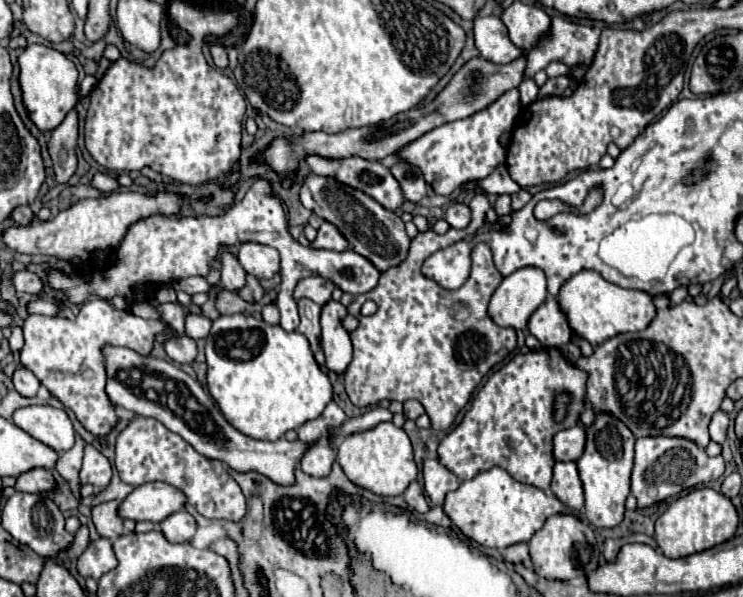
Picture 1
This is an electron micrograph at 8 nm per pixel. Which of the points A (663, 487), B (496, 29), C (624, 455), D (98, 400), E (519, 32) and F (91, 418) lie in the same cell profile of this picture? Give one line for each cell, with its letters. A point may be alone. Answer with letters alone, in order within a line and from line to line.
A
B
C
D F
E

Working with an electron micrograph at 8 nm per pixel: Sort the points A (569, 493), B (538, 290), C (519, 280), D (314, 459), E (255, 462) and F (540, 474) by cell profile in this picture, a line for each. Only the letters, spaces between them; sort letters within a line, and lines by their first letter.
A
B C
D
E
F

